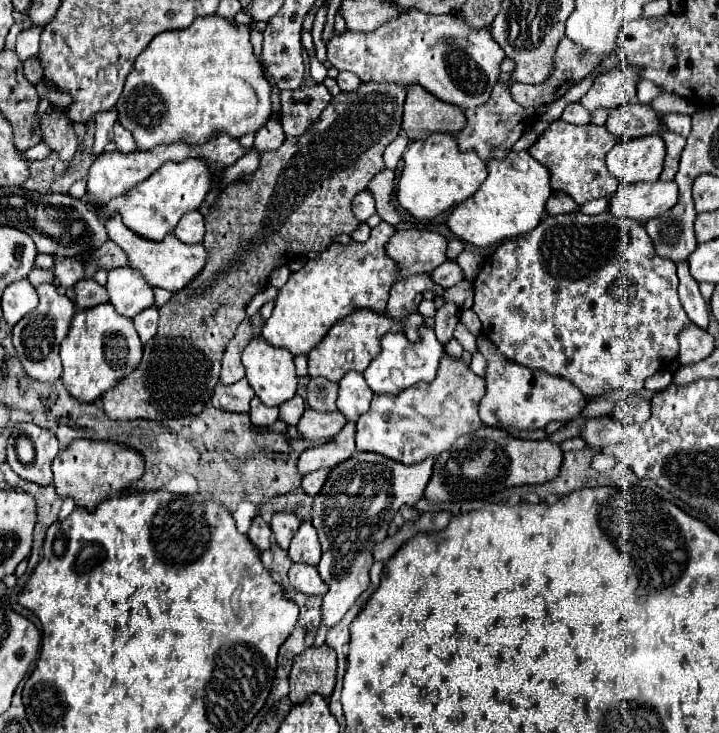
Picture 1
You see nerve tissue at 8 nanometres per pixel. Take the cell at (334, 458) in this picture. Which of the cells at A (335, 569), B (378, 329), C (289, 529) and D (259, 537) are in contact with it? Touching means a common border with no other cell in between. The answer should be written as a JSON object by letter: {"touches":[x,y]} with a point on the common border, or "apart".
{"A":{"touches":[343,460]},"B":"apart","C":"apart","D":"apart"}

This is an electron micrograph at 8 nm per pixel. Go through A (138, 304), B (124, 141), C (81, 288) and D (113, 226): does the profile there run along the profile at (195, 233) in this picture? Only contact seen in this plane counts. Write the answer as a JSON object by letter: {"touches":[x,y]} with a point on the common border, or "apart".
{"A":"apart","B":"apart","C":"apart","D":{"touches":[184,241]}}

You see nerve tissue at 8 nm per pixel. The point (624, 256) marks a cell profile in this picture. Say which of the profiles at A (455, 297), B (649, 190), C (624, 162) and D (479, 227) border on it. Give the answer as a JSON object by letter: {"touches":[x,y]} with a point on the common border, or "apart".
{"A":{"touches":[473,294]},"B":{"touches":[625,218]},"C":"apart","D":{"touches":[531,229]}}

